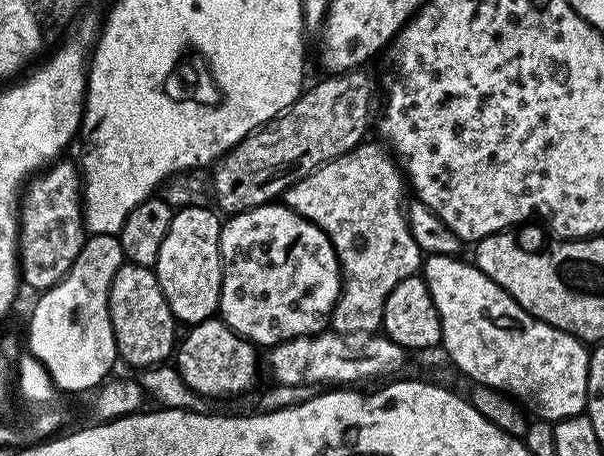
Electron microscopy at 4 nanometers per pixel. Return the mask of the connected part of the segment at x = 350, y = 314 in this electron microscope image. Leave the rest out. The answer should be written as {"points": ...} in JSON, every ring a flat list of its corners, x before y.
{"points":[[365,141,355,151,348,151,342,157,322,165,314,173,302,177,282,196,283,206,308,219,318,229,330,237,340,262,342,290,336,308,332,310,331,330,339,335,370,335,379,332,384,326,384,306,390,289,406,277,417,274,422,267,420,246,408,228,406,214,406,175,401,164,394,158,391,150,383,142]]}

